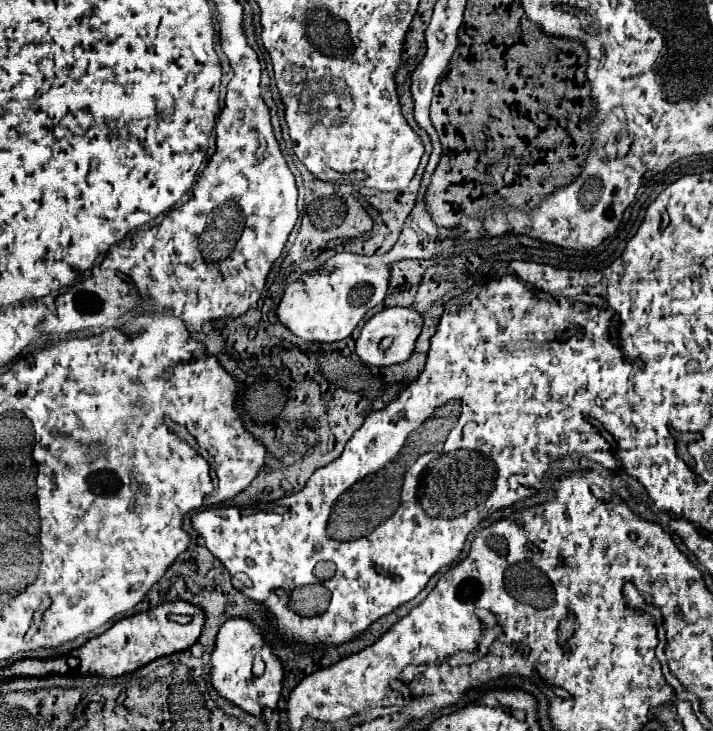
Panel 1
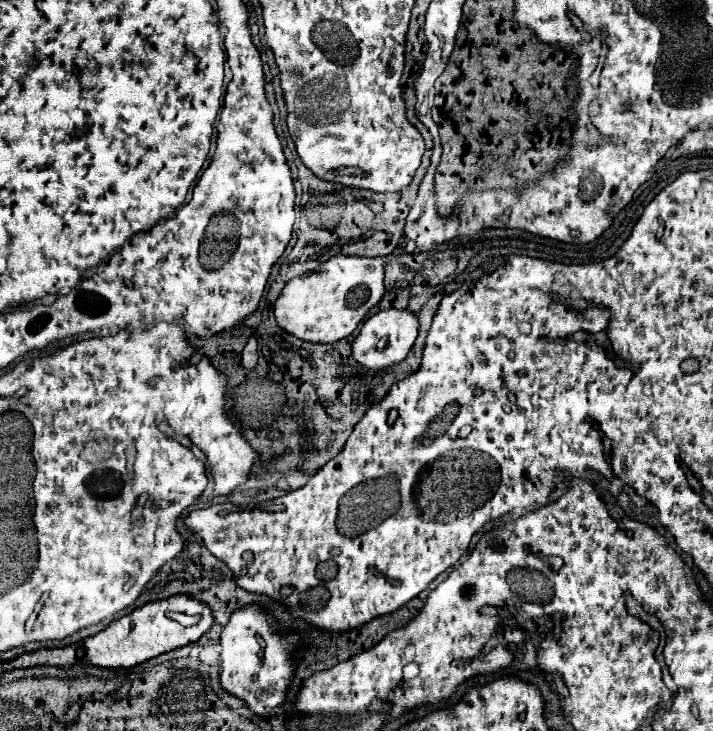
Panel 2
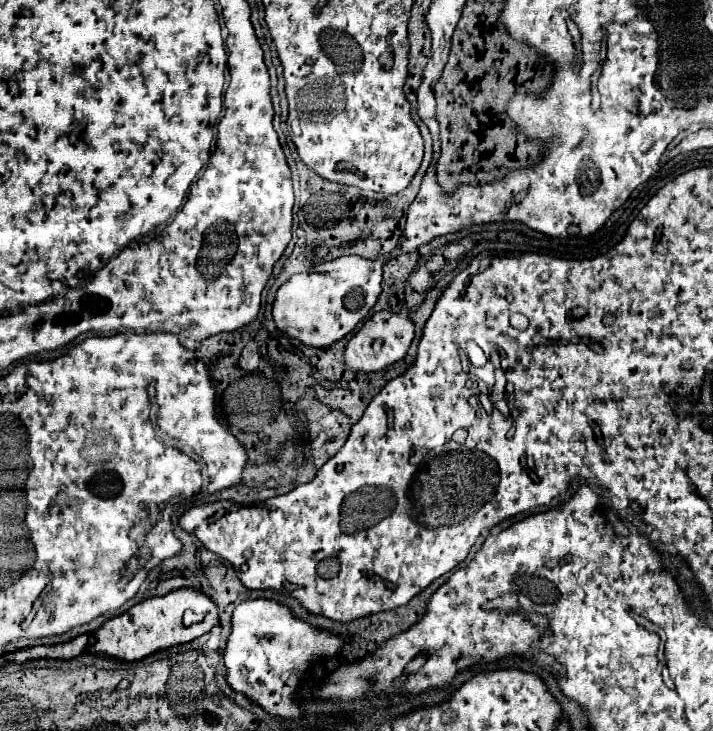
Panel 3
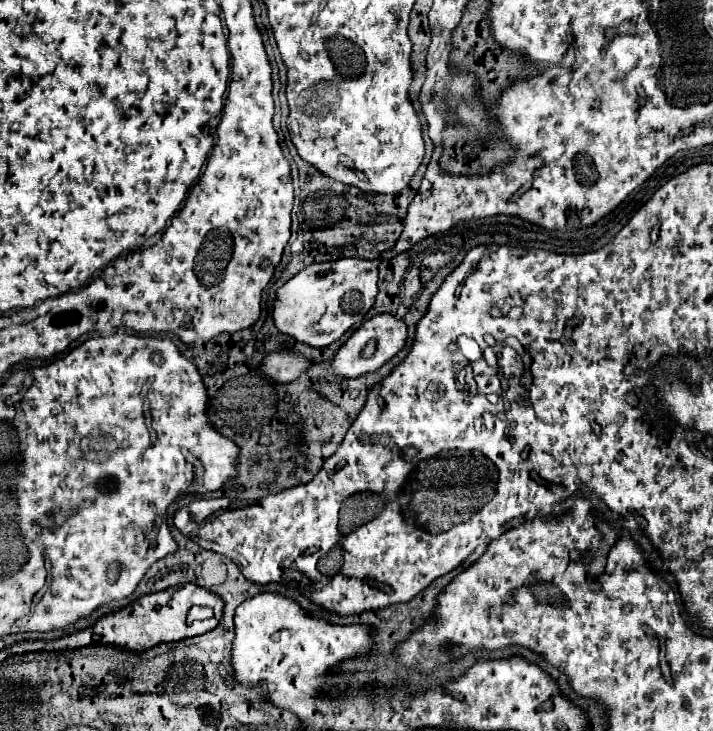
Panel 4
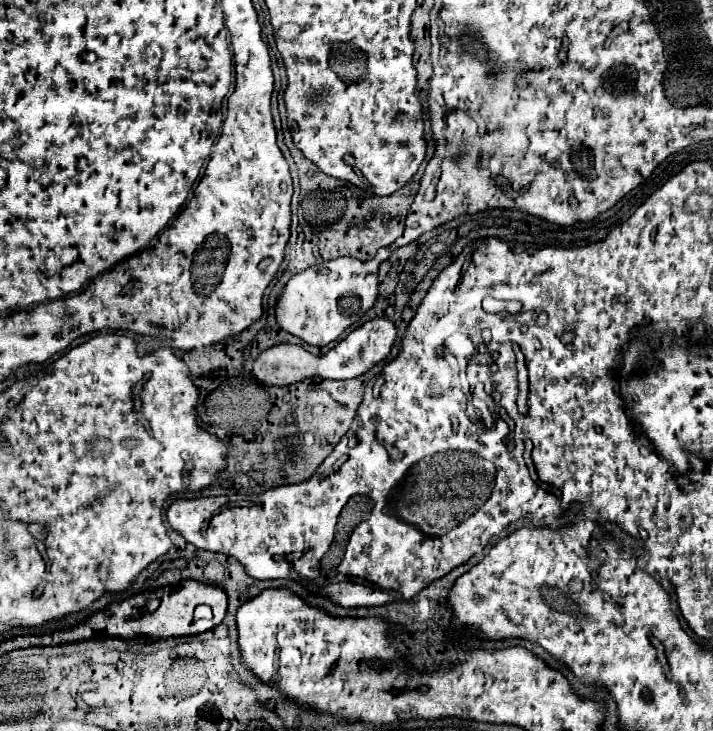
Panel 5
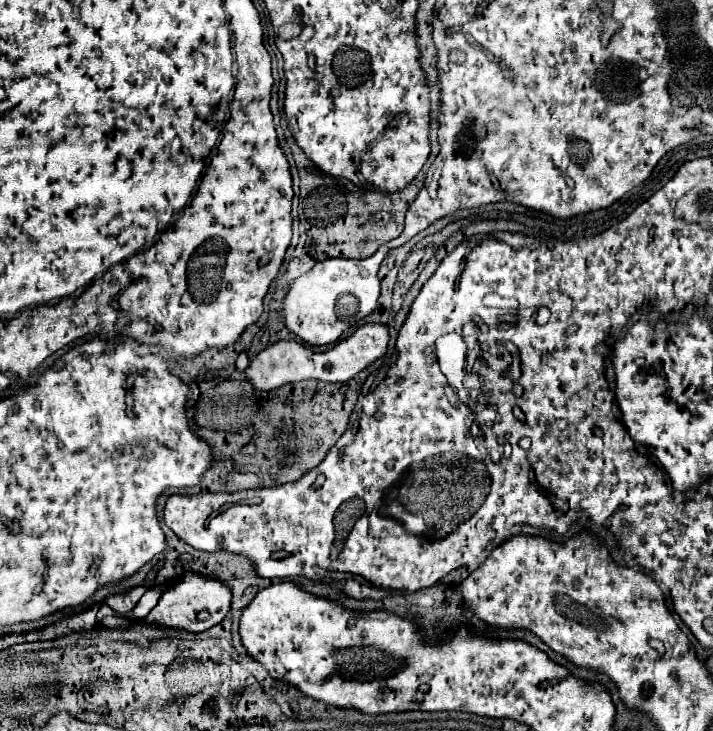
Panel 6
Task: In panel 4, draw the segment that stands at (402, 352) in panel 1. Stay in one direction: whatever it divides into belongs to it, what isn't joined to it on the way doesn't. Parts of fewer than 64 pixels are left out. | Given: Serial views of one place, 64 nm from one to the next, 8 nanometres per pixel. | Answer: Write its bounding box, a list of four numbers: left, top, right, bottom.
[332,314,408,378]

